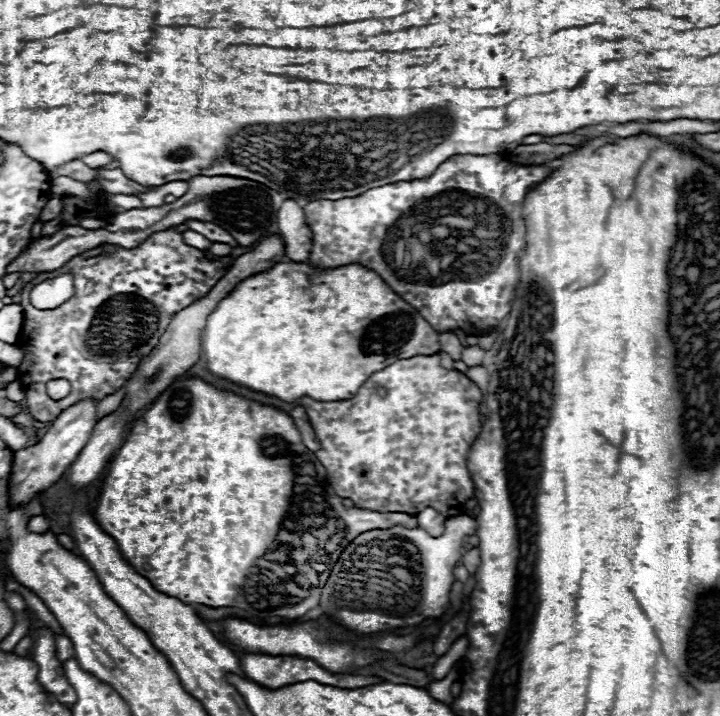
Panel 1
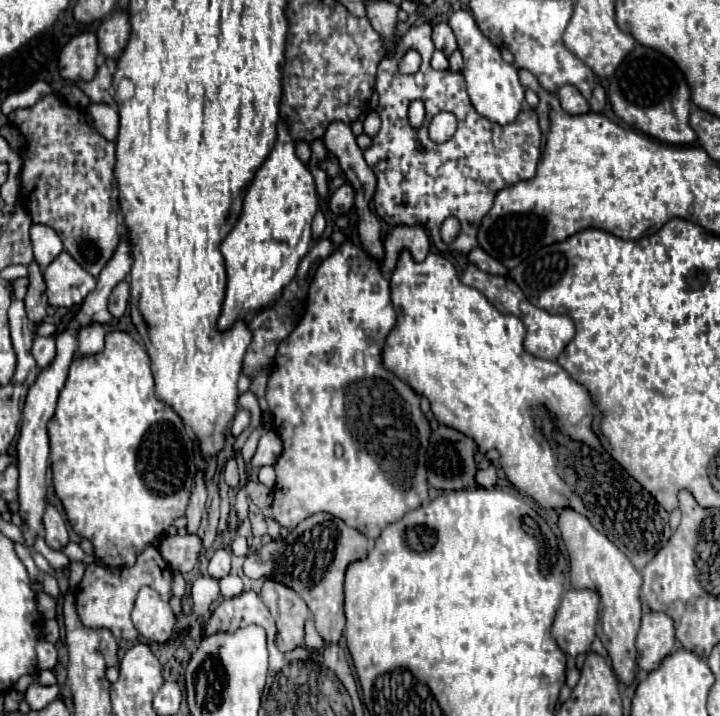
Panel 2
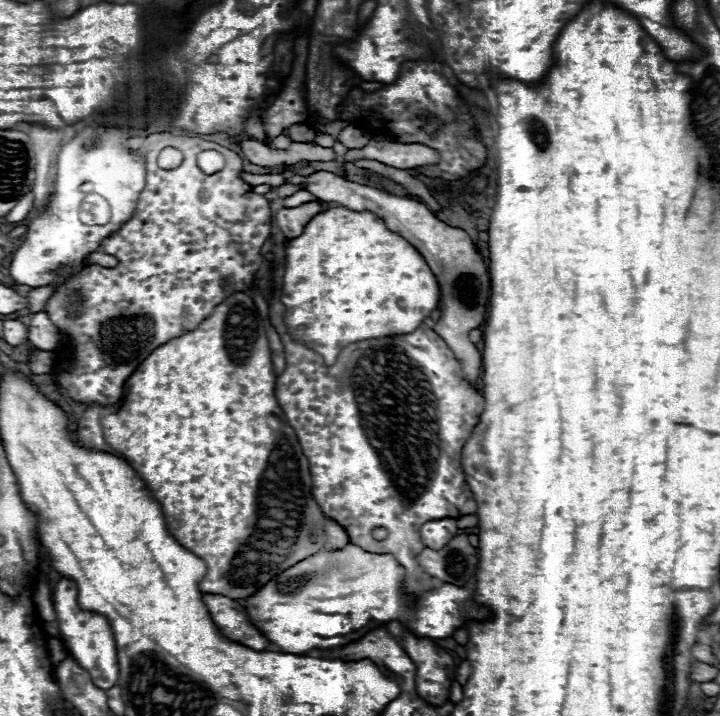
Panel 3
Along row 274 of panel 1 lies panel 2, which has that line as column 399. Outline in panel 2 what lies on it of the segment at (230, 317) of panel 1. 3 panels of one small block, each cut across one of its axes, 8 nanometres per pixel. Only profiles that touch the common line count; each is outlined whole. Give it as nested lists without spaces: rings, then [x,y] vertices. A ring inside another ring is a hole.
[[[400,254],[396,268],[392,272],[390,278],[390,290],[392,290],[392,304],[396,310],[396,326],[392,328],[392,332],[386,336],[386,344],[382,348],[382,366],[386,366],[386,370],[394,372],[400,380],[404,380],[418,396],[424,396],[430,400],[430,408],[432,414],[436,416],[436,420],[448,428],[454,428],[466,436],[470,436],[482,454],[486,454],[488,450],[498,450],[500,454],[500,466],[506,472],[508,480],[524,494],[532,496],[542,508],[552,508],[552,510],[562,510],[562,508],[572,508],[576,512],[580,512],[582,516],[586,516],[590,520],[590,524],[602,532],[610,542],[614,542],[634,564],[636,570],[642,570],[654,556],[656,552],[668,542],[672,530],[668,526],[668,512],[650,496],[650,492],[646,492],[634,478],[626,476],[624,470],[618,466],[616,460],[612,460],[612,456],[602,448],[600,440],[596,438],[596,434],[590,430],[590,422],[592,422],[592,398],[590,394],[574,380],[570,380],[570,376],[566,374],[566,370],[562,370],[556,362],[552,360],[542,360],[542,358],[534,358],[530,352],[526,352],[522,348],[522,336],[526,334],[526,328],[522,324],[522,320],[514,314],[500,314],[488,300],[486,296],[482,296],[476,288],[466,286],[460,282],[456,268],[452,266],[452,262],[448,262],[444,256],[440,254],[428,254],[424,262],[414,262],[410,254]]]

